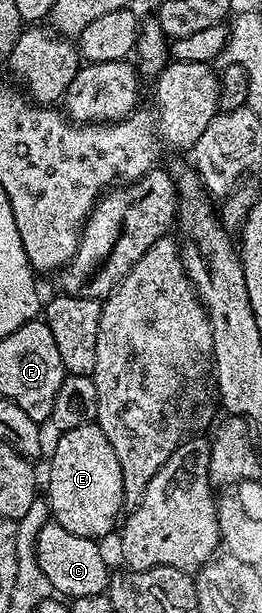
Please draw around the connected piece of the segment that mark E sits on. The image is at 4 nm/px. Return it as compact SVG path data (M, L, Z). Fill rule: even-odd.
M95 422L81 428L69 428L58 435L55 451L51 454L51 467L47 470L45 501L50 517L73 536L103 540L120 521L124 513L121 460L113 452L113 444ZM123 510L123 511L122 511ZM119 513L120 518L119 518ZM119 518L119 519L118 519Z

